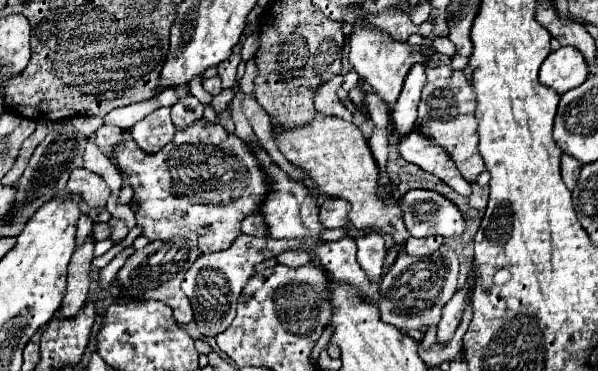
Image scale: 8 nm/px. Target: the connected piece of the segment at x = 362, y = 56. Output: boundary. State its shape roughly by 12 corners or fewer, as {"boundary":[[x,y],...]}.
{"boundary":[[357,23],[351,67],[389,113],[413,63],[427,55]]}

